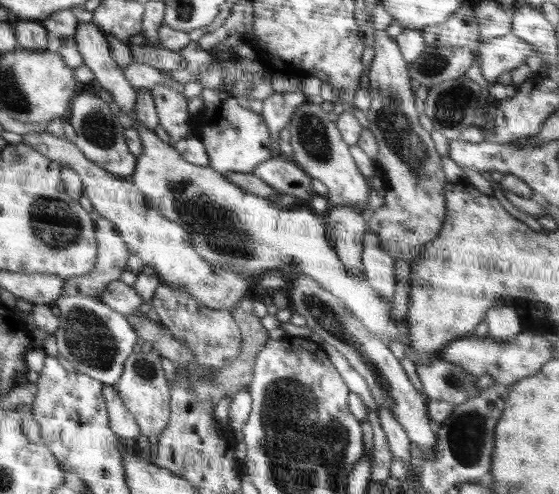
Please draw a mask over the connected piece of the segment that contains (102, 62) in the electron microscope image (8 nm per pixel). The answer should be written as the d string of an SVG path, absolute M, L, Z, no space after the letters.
M79 20L79 27L73 39L83 56L84 64L94 73L97 83L111 95L120 112L133 115L137 103L136 90L112 58L111 48L105 36L92 22Z

